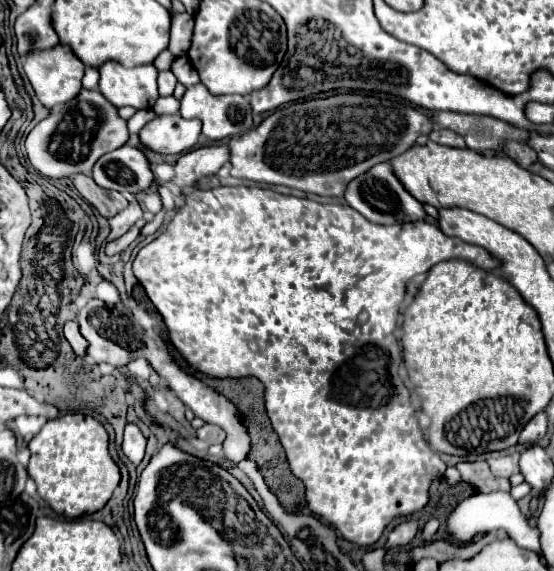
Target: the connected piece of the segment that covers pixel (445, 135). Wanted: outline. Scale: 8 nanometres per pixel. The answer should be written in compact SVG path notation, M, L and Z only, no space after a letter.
M435 128L429 134L429 138L433 142L439 142L439 144L447 144L447 146L455 146L455 148L465 148L465 140L459 134L455 134L451 130L445 130L445 128Z

